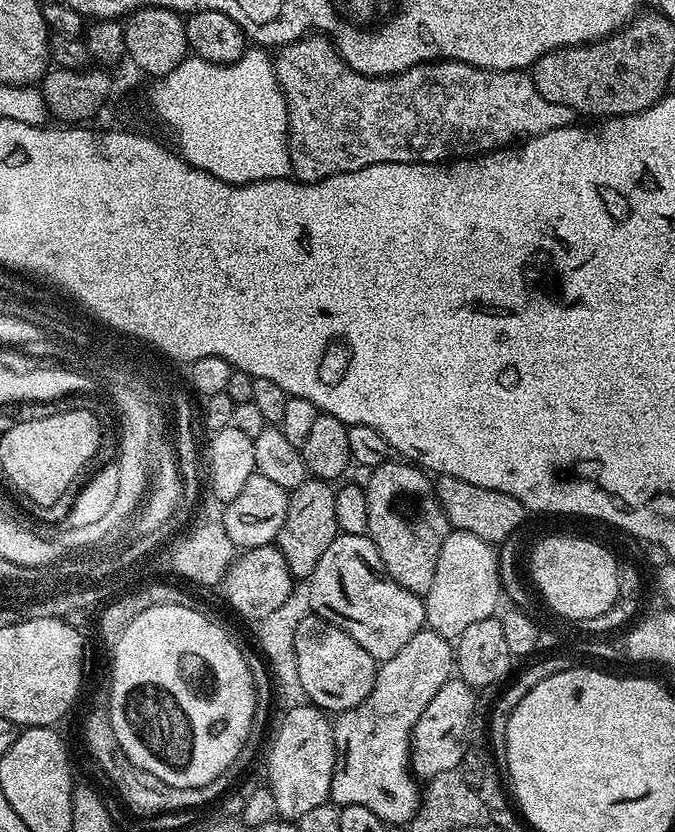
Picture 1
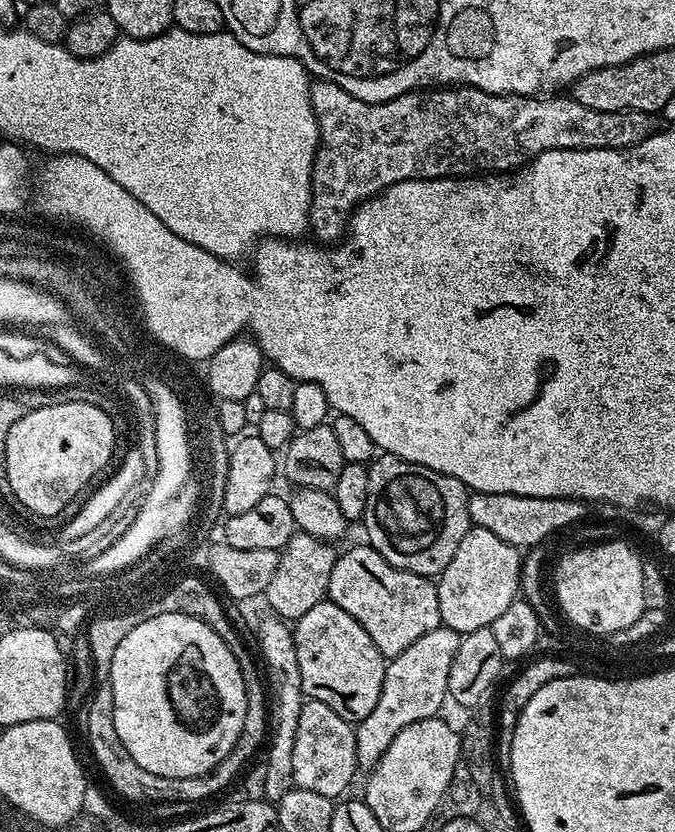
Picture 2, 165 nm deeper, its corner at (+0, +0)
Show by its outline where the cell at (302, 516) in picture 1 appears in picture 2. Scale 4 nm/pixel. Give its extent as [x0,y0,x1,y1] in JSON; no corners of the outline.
[266,530,338,622]

